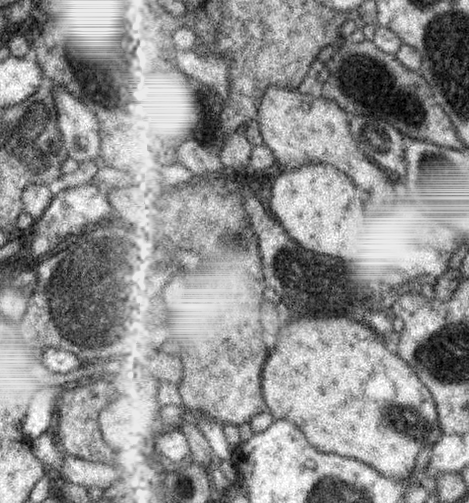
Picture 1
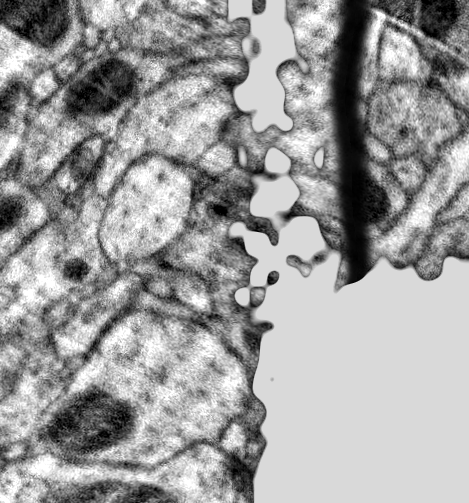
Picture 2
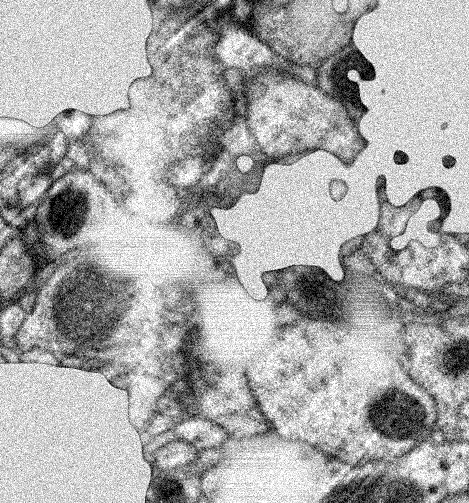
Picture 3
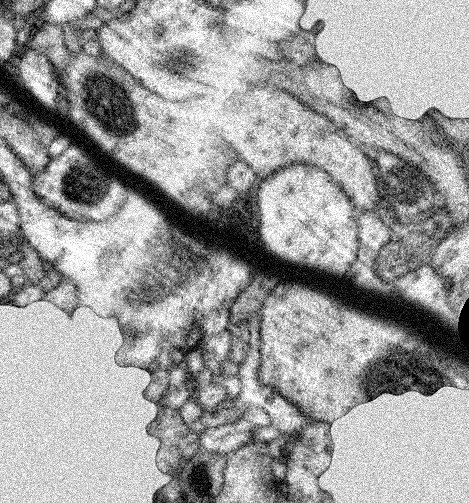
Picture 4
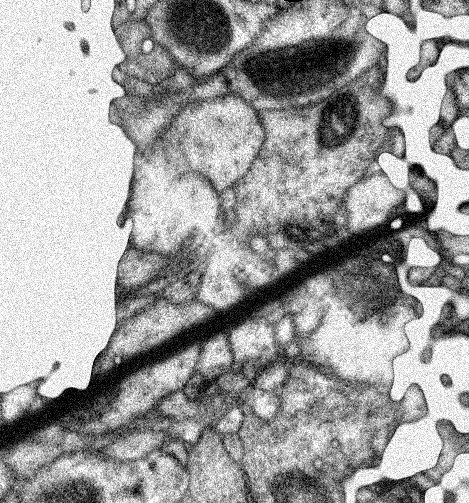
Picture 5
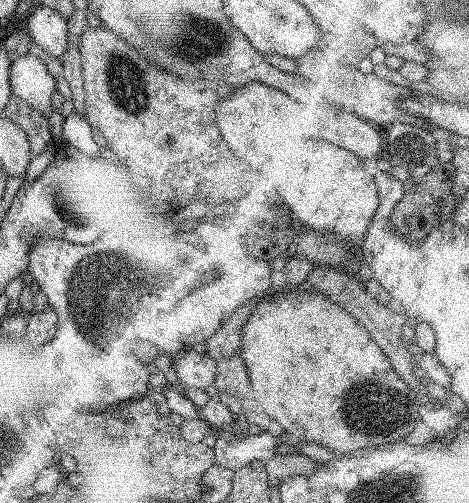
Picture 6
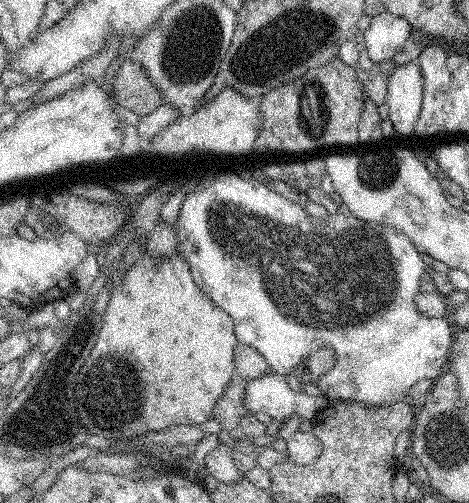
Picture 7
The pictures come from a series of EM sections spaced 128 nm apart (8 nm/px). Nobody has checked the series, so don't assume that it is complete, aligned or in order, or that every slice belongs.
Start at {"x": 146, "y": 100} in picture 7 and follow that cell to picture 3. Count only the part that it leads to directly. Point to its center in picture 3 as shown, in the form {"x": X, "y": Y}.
{"x": 306, "y": 33}

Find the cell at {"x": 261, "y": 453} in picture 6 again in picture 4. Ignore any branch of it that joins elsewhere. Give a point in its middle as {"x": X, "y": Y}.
{"x": 224, "y": 440}

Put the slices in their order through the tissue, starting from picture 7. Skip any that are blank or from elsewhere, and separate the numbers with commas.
7, 5, 6, 4, 2, 3, 1

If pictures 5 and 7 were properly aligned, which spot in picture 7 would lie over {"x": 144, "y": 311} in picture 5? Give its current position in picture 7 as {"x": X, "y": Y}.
{"x": 134, "y": 279}

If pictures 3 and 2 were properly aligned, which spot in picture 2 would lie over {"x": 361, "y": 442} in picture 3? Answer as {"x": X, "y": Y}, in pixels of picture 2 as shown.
{"x": 137, "y": 447}

